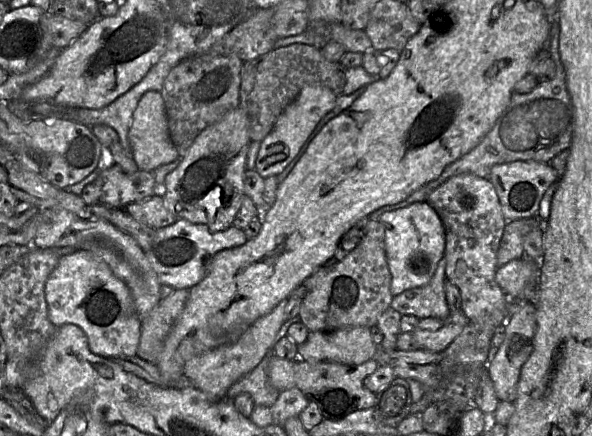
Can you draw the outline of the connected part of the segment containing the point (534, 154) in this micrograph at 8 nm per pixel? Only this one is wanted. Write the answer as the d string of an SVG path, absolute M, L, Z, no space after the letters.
M557 17L552 19L548 47L550 49L550 58L556 66L554 78L539 82L530 92L513 93L509 104L497 118L494 126L473 149L451 162L436 179L417 189L405 200L397 204L381 207L367 217L379 221L380 215L386 211L403 208L416 202L424 202L433 190L452 176L470 173L488 179L494 165L519 160L549 163L560 152L568 149L574 131L575 111L567 90L565 69L559 53Z

